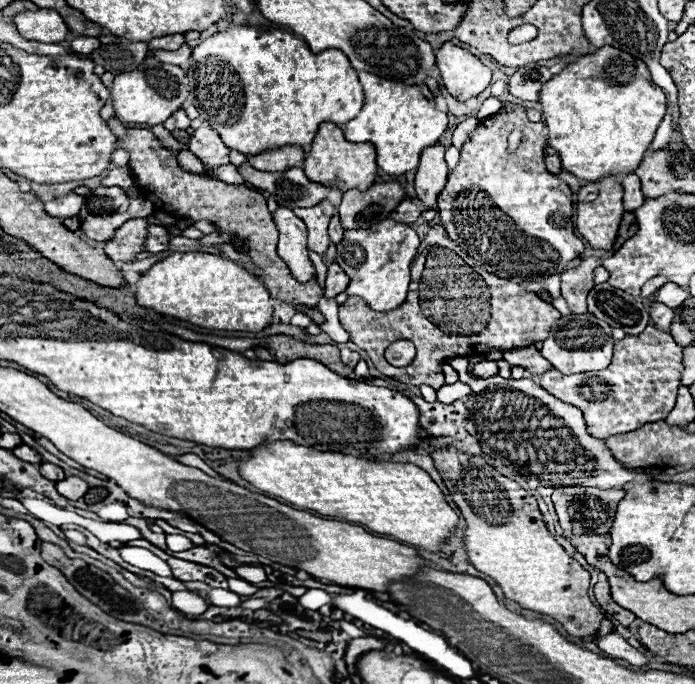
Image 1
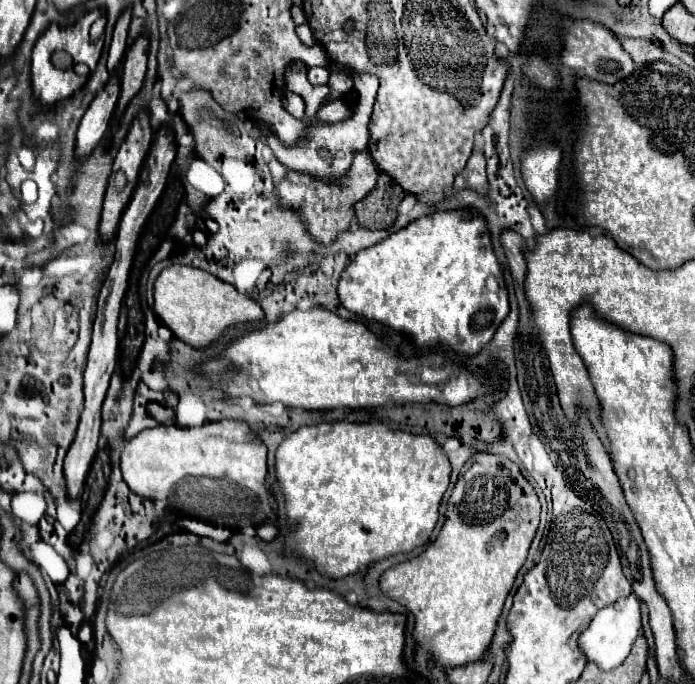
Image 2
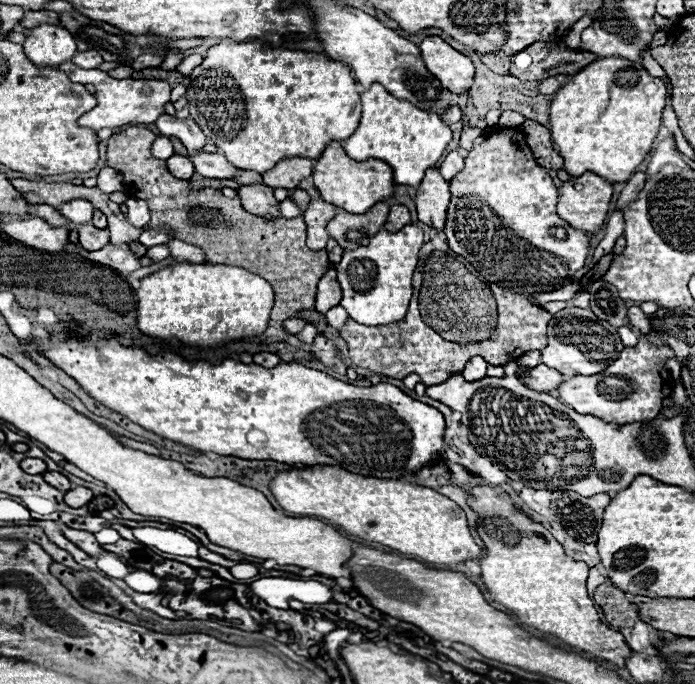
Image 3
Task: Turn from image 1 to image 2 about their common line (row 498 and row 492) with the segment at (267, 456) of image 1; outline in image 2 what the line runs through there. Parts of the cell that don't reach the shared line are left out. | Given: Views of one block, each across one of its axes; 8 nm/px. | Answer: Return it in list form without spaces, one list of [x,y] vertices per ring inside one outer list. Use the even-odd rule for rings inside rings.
[[[340,420],[340,422],[320,422],[314,426],[300,426],[296,432],[292,432],[292,436],[288,436],[278,446],[278,452],[276,452],[276,476],[278,476],[278,484],[282,486],[282,492],[286,496],[286,510],[292,520],[298,518],[298,530],[294,534],[294,540],[286,542],[286,552],[296,552],[304,560],[312,560],[316,564],[316,570],[328,578],[344,578],[344,576],[356,574],[364,566],[374,564],[374,562],[378,562],[386,556],[392,556],[396,552],[410,552],[412,548],[422,546],[430,538],[430,534],[438,522],[440,502],[450,484],[450,472],[452,472],[452,464],[450,464],[446,452],[440,448],[440,444],[430,434],[392,430],[384,422],[376,422],[376,420],[364,422],[364,424]]]

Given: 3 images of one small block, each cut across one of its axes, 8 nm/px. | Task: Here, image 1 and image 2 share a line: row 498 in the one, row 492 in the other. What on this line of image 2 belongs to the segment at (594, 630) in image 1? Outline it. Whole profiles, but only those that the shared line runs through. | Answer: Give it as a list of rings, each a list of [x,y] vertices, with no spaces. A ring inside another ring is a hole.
[[[476,452],[460,470],[438,538],[430,542],[428,548],[416,558],[386,570],[380,580],[382,592],[404,604],[414,614],[414,640],[418,648],[436,656],[438,664],[444,668],[454,668],[478,660],[480,654],[486,652],[492,642],[506,596],[514,586],[518,570],[526,562],[526,554],[536,536],[538,524],[540,502],[532,482],[522,476],[520,468],[506,456]]]

